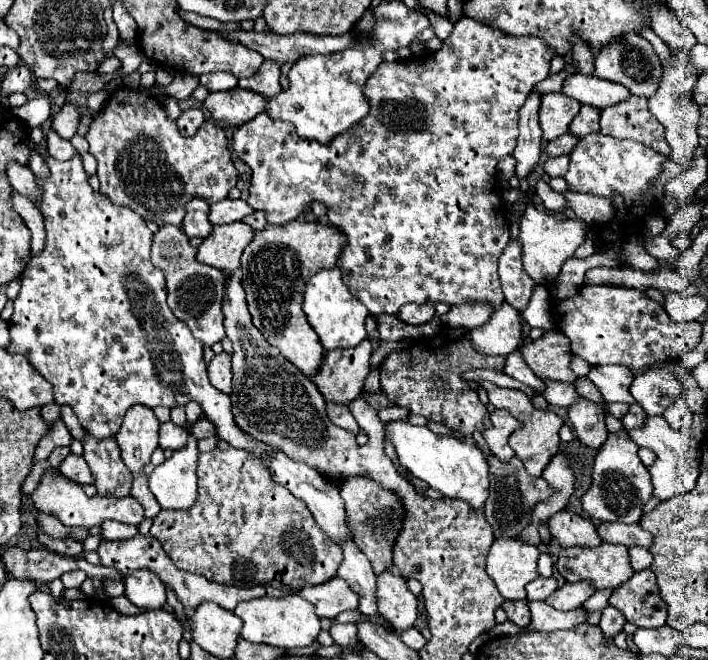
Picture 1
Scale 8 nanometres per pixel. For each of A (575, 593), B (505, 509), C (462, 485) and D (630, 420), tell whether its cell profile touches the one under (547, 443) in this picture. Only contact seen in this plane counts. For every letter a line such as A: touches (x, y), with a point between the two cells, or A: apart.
A: apart
B: touches (525, 468)
C: apart
D: apart

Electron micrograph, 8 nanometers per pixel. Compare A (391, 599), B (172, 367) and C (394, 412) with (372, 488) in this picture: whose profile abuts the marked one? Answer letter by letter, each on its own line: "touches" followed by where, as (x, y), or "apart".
A: touches (385, 570)
B: touches (344, 510)
C: apart

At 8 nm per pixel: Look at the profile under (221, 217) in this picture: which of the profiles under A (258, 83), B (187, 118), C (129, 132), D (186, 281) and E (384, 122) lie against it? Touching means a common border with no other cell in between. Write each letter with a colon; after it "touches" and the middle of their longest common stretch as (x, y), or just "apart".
A: apart
B: apart
C: touches (219, 200)
D: apart
E: touches (250, 206)

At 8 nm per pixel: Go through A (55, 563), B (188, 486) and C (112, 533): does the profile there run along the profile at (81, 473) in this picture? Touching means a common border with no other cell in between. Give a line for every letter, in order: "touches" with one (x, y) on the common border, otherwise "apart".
A: apart
B: apart
C: apart

